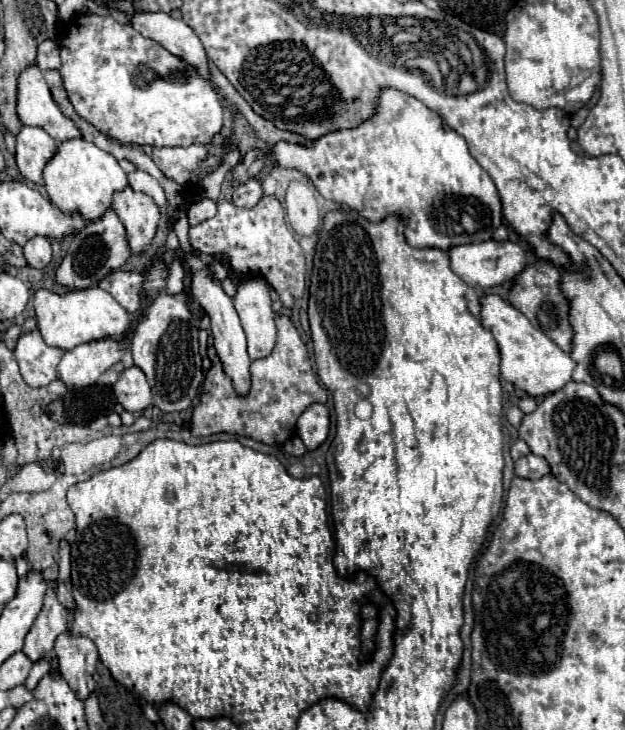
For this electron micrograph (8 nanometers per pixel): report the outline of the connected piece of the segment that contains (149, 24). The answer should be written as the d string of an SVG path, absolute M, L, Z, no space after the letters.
M119 1L119 3L113 3L113 5L119 7L123 13L131 15L133 27L143 37L157 41L171 55L183 57L183 61L187 61L189 65L195 65L197 73L205 81L213 83L211 71L209 71L209 59L207 59L207 53L203 49L203 43L199 41L199 37L193 33L193 29L183 19L173 19L171 15L161 13L161 11L137 13L133 9L133 5L127 3L127 1Z

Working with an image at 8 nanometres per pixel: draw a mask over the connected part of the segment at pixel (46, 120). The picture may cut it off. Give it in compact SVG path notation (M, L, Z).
M37 65L27 67L19 77L17 113L23 125L43 127L57 143L69 141L71 137L83 137L77 125L55 105Z

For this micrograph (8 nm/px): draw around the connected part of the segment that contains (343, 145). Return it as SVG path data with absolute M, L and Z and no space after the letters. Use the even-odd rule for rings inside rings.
M385 89L381 93L377 113L361 127L325 135L313 141L311 147L277 143L273 147L273 159L283 167L303 171L325 199L345 203L369 221L381 221L389 213L405 215L405 237L411 247L437 247L447 251L455 245L481 243L489 241L501 225L503 215L495 183L471 157L465 139L455 131L443 129L443 121L435 111L397 89Z

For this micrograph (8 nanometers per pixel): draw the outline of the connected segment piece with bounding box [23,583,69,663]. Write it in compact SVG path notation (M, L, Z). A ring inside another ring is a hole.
M47 583L47 597L43 601L43 609L25 637L23 653L33 663L43 657L49 657L53 653L55 637L59 637L59 633L67 633L69 629L67 619L69 619L69 611L57 601L53 585Z

